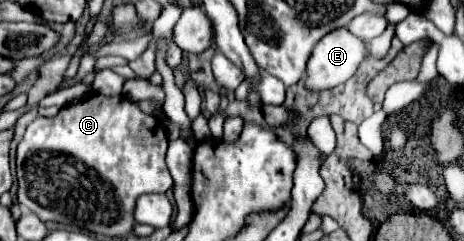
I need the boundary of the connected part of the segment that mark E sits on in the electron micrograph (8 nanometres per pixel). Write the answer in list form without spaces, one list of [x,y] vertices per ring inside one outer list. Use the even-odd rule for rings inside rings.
[[[336,28],[332,32],[328,32],[312,50],[312,56],[308,60],[306,66],[306,78],[304,78],[304,86],[308,92],[322,92],[322,90],[330,90],[338,84],[344,84],[348,78],[352,78],[362,62],[362,58],[366,56],[366,48],[364,42],[356,36],[352,36],[346,28]]]

